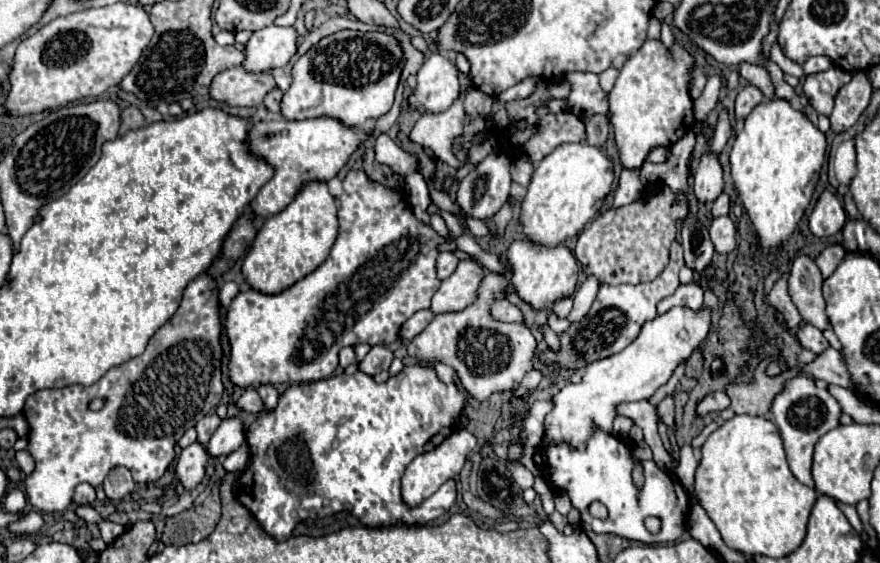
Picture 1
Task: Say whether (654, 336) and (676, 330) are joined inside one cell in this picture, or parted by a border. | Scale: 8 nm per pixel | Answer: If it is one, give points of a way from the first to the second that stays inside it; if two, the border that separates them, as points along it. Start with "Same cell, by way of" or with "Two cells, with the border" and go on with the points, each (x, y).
Same cell, by way of (665, 335)

